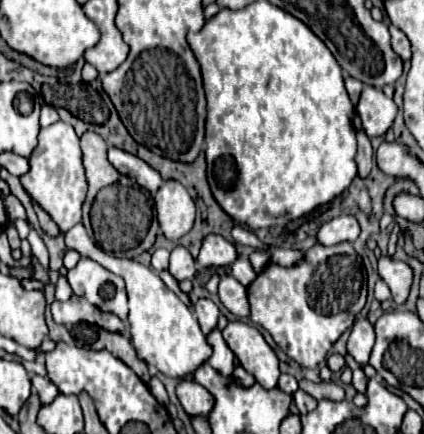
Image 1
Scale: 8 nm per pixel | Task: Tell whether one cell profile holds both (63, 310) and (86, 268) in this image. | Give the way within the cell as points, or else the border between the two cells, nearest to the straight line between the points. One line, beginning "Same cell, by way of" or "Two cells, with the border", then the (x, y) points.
Two cells, with the border (74, 294), (77, 297), (86, 299), (91, 305), (98, 307), (101, 311), (114, 313), (122, 321)

